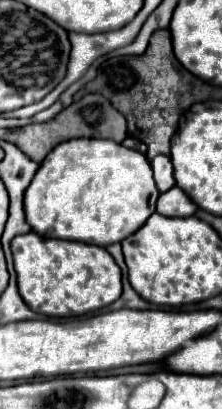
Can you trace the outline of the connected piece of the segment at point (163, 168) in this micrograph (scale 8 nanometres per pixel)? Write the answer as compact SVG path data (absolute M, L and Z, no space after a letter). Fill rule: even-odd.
M155 156L151 160L153 172L155 172L155 182L159 192L167 192L169 188L175 186L175 178L173 178L173 164L167 156Z

